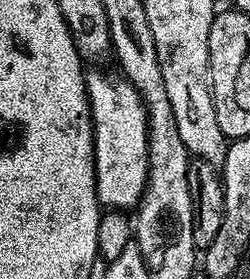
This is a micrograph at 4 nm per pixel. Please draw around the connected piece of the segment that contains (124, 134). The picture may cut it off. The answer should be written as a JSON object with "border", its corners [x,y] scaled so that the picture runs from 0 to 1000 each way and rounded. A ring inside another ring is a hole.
{"border":[[[344,254],[340,319],[372,427],[372,563],[388,717],[436,753],[532,753],[564,728],[596,634],[592,409],[532,305],[496,280],[432,287],[404,258]]]}

